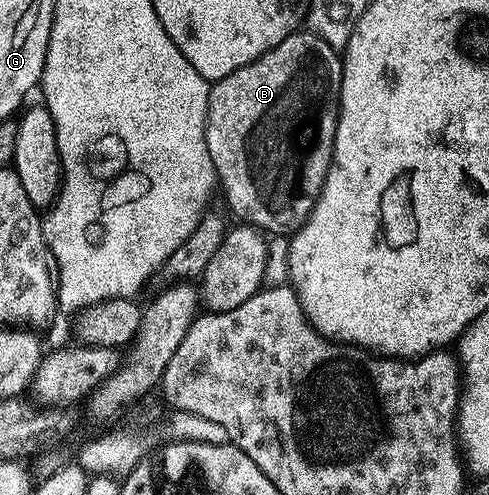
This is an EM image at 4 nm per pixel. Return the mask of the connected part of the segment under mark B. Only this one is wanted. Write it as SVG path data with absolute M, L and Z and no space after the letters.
M308 30L292 32L279 46L275 46L267 54L263 54L255 62L227 74L227 78L212 81L209 90L209 101L205 111L205 137L207 150L211 154L211 162L217 171L217 182L220 191L225 191L225 200L229 208L238 216L238 221L252 226L265 234L292 234L304 224L313 209L313 204L319 198L321 188L329 173L329 163L333 161L333 143L337 129L337 113L341 111L341 65L342 57L338 49L327 46L323 38L319 38Z

